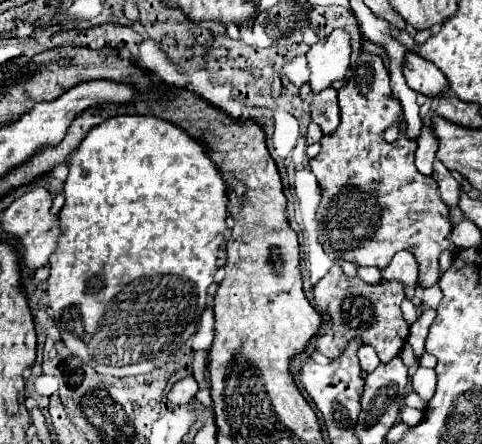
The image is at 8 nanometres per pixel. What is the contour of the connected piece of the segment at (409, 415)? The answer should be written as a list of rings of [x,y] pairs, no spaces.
[[[402,406],[402,410],[400,410],[400,418],[402,418],[402,422],[406,422],[408,426],[420,424],[420,422],[422,422],[422,416],[424,416],[422,410],[414,410],[414,408],[408,408],[408,406]]]

